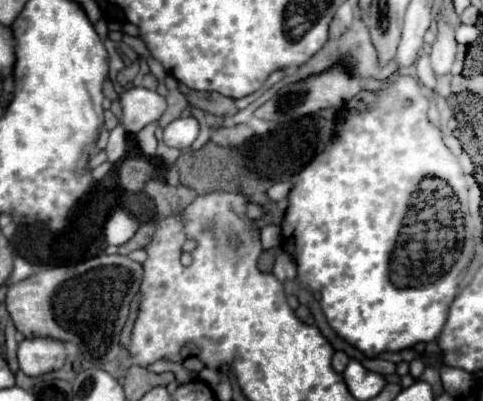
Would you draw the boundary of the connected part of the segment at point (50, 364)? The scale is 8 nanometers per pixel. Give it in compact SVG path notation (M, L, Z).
M51 338L23 340L17 346L17 360L27 376L41 376L63 366L65 344L53 342Z

